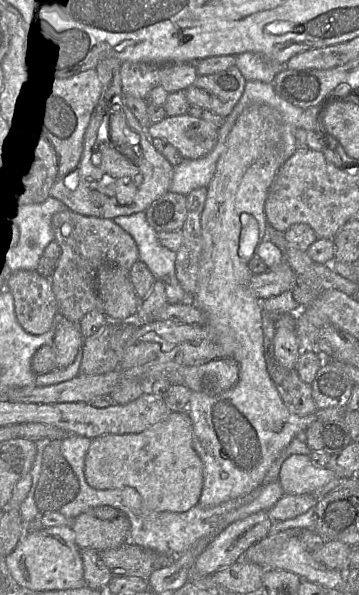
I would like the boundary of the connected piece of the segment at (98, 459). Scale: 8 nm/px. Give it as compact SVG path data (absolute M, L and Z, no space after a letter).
M171 412L164 420L141 432L93 438L86 454L84 474L87 484L94 489L135 488L150 511L189 510L199 504L203 487L203 464L193 447L193 424L189 414Z

